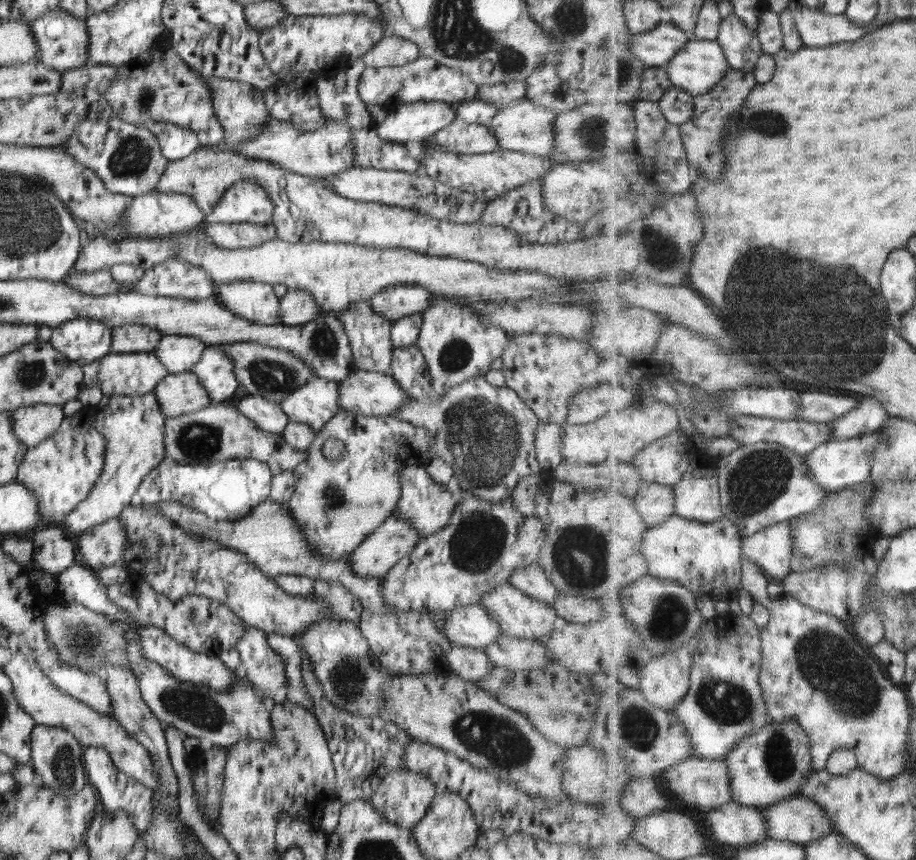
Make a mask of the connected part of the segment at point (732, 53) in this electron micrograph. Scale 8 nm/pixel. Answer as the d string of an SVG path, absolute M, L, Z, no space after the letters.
M737 12L725 17L718 40L736 69L756 71L759 60L767 54L759 30L752 28Z

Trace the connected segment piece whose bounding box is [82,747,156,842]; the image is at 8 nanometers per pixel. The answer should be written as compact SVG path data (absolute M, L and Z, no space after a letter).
M84 748L82 758L87 782L97 794L99 809L104 811L124 809L128 811L135 820L135 827L139 836L138 842L141 842L141 839L147 833L147 828L151 821L151 808L154 805L154 797L156 796L154 791L144 787L144 785L137 782L134 778L129 777L125 772L118 770L114 766L110 754L102 748Z

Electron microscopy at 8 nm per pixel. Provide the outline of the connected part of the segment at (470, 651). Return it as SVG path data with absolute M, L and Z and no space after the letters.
M452 642L450 645L446 660L453 674L465 681L476 684L479 680L484 680L495 667L483 648L465 647Z

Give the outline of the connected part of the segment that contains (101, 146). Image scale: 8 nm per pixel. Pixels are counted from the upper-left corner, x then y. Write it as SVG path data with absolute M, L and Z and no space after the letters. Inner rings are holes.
M114 116L108 120L81 120L73 134L65 140L63 150L80 164L93 170L109 191L131 197L156 190L169 163L153 132Z

